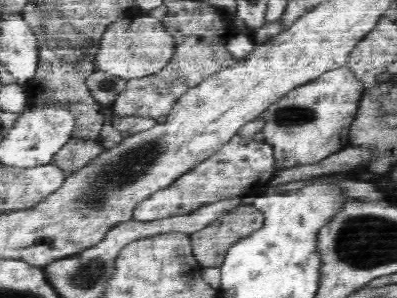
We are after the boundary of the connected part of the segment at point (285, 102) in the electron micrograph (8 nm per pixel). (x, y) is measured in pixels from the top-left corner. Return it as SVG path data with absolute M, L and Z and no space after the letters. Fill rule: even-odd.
M347 65L322 73L289 91L261 113L263 142L271 146L275 167L313 163L348 147L350 123L362 99L364 83Z

